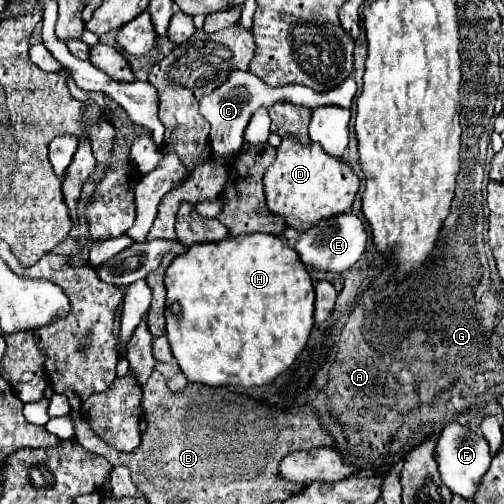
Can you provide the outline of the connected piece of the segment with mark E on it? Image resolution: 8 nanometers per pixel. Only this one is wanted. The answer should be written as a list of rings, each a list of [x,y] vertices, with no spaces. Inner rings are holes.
[[[345,212],[335,218],[321,220],[317,226],[313,226],[311,230],[307,230],[301,236],[299,236],[299,232],[287,228],[285,238],[295,240],[295,250],[305,264],[313,264],[317,270],[323,270],[323,272],[337,272],[339,274],[339,272],[349,270],[365,252],[367,232],[365,232],[363,222],[353,212]]]

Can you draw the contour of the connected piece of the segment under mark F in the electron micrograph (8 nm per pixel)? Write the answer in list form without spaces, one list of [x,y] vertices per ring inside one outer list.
[[[451,422],[443,428],[443,432],[437,440],[435,460],[439,464],[441,480],[445,482],[445,486],[453,494],[459,494],[463,498],[471,498],[477,492],[483,474],[491,466],[491,450],[489,450],[489,444],[483,436],[477,436],[471,428],[463,428],[459,422]]]

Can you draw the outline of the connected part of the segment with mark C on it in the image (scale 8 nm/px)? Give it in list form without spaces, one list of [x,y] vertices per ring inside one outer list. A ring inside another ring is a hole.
[[[235,70],[235,72],[231,72],[231,76],[227,78],[227,82],[223,86],[219,86],[213,94],[201,98],[201,114],[211,124],[209,140],[211,140],[213,156],[219,162],[233,162],[233,158],[239,154],[239,150],[243,146],[243,132],[245,132],[253,112],[261,106],[271,108],[275,102],[287,100],[291,104],[307,106],[307,108],[317,108],[317,106],[327,106],[327,104],[341,106],[341,108],[351,108],[355,92],[357,92],[357,86],[355,86],[355,80],[351,76],[343,84],[333,88],[331,92],[315,92],[315,90],[311,90],[307,86],[299,86],[299,84],[287,84],[287,86],[281,86],[281,88],[271,88],[263,80],[259,80],[255,74]]]

